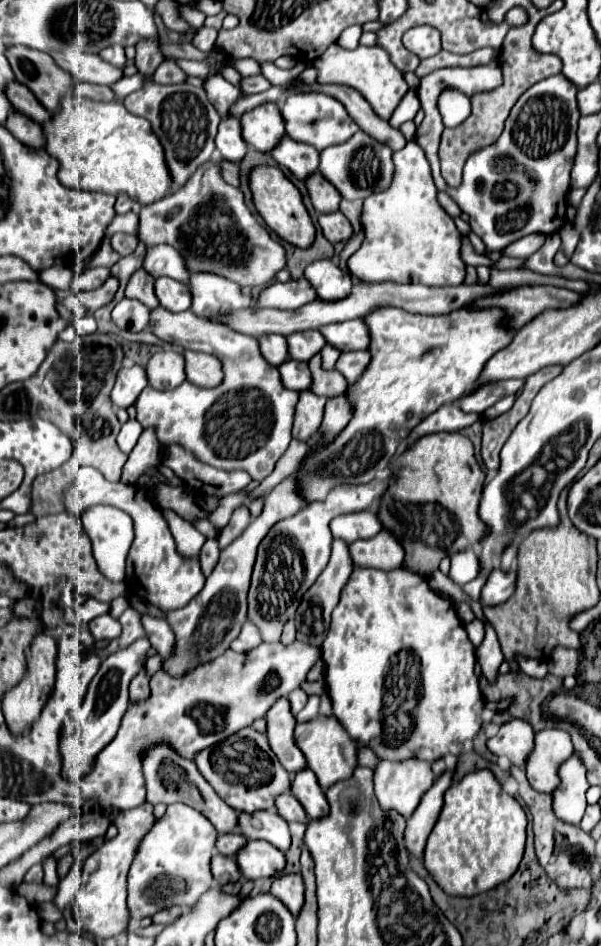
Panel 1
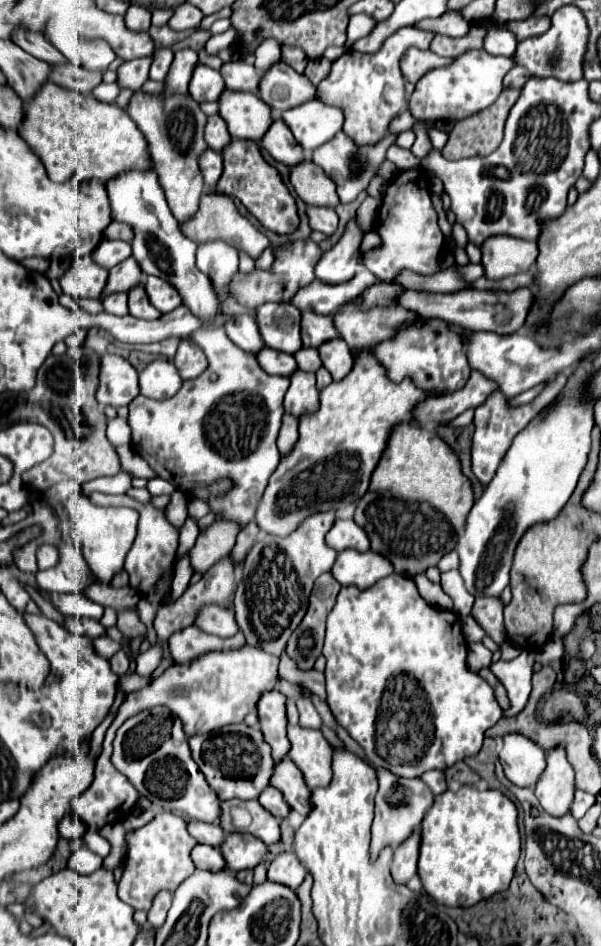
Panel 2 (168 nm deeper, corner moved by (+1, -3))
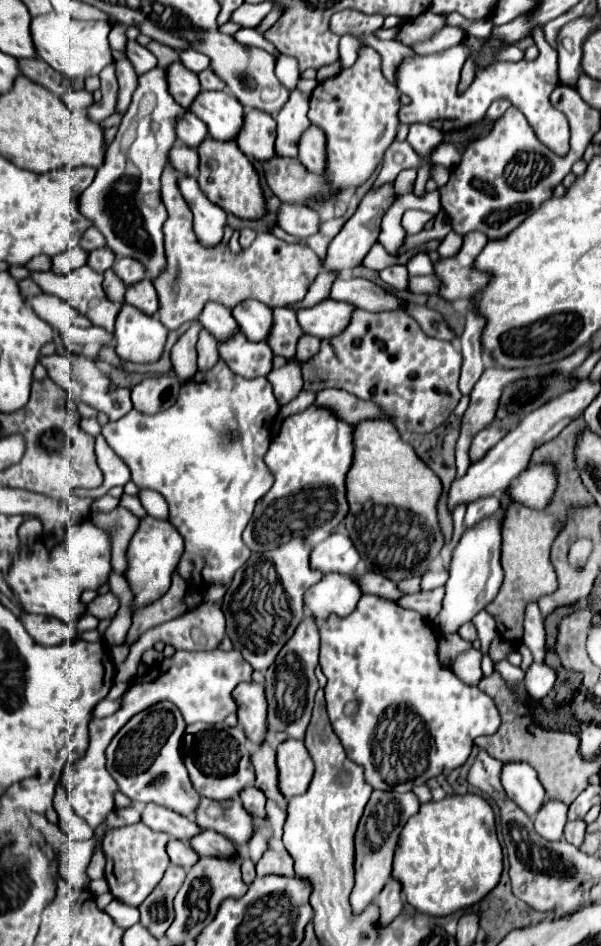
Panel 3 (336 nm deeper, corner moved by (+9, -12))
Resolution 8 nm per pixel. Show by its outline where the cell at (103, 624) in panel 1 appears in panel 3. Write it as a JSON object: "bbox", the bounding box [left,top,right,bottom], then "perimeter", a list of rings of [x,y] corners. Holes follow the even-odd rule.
{"bbox":[21,614,79,646],"perimeter":[[[25,614],[21,618],[21,622],[25,624],[27,632],[45,646],[57,646],[63,644],[65,640],[77,640],[79,632],[75,626],[69,626],[61,620],[53,620],[49,616],[33,616],[33,614]]]}

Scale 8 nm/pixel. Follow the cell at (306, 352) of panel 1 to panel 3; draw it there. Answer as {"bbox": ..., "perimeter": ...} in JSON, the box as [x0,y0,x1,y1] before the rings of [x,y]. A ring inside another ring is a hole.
{"bbox":[231,300,273,342],"perimeter":[[[245,300],[245,304],[235,306],[231,314],[247,340],[267,342],[273,328],[273,310],[269,306],[255,300]]]}

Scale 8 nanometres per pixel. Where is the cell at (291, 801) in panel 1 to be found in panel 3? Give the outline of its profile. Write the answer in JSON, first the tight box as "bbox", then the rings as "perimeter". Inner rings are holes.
{"bbox":[239,786,267,820],"perimeter":[[[255,786],[245,788],[245,792],[241,792],[239,798],[241,798],[241,802],[243,802],[243,808],[245,808],[255,820],[261,820],[261,818],[267,816],[267,812],[265,812],[265,802],[267,802],[267,798],[265,798]]]}

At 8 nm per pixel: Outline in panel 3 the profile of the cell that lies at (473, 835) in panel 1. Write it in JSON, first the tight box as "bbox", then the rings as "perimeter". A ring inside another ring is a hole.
{"bbox":[393,794,503,916],"perimeter":[[[475,794],[447,796],[441,802],[427,802],[417,816],[409,818],[401,834],[401,848],[397,848],[397,860],[393,862],[393,876],[401,882],[403,894],[411,906],[431,916],[449,916],[457,910],[469,908],[483,900],[501,880],[503,850],[497,840],[495,812],[491,804]]]}

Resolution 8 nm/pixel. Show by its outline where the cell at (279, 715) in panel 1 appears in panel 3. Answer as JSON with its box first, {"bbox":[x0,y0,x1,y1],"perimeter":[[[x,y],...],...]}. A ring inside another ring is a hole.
{"bbox":[233,684,267,746],"perimeter":[[[239,684],[233,692],[237,700],[237,716],[253,746],[261,746],[267,738],[267,698],[261,684]]]}

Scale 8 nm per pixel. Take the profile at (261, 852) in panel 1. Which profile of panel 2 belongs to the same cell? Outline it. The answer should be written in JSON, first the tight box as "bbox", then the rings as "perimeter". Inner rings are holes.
{"bbox":[221,833,267,871],"perimeter":[[[249,833],[227,835],[225,843],[221,843],[221,855],[227,867],[233,871],[257,867],[265,853],[267,853],[265,843],[261,843],[257,837]]]}

